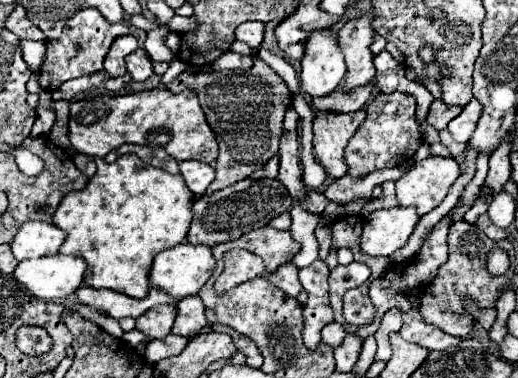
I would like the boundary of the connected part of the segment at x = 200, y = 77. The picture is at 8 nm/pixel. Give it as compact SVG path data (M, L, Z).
M254 58L250 70L220 70L220 72L182 72L168 90L178 94L182 88L190 88L198 94L200 106L208 118L210 128L220 144L220 156L216 160L216 178L208 186L206 194L236 184L262 168L276 152L282 136L284 112L292 102L292 94L286 82L260 58Z

